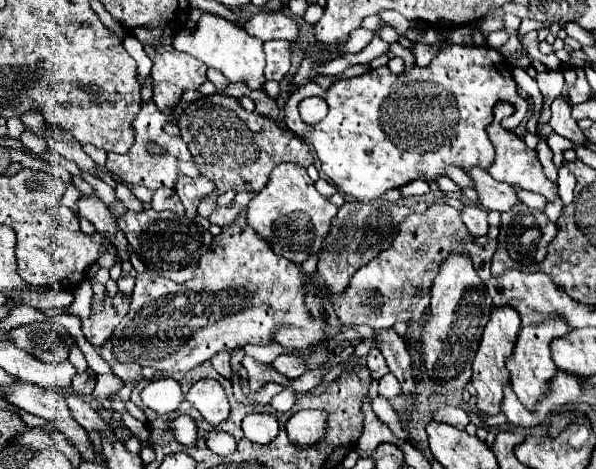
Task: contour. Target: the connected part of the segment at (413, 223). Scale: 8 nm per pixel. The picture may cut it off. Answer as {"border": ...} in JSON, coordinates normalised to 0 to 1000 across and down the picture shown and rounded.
{"border":[[[735,429],[725,441],[718,441],[715,454],[688,458],[678,467],[661,518],[648,535],[641,535],[641,544],[624,552],[614,569],[597,578],[581,620],[560,642],[560,667],[577,693],[621,693],[628,701],[654,701],[664,684],[681,684],[681,689],[708,684],[721,655],[725,599],[735,582],[738,561],[748,548],[755,548],[758,539],[785,539],[802,588],[815,601],[824,593],[822,561],[826,561],[826,544],[832,539],[832,531],[836,531],[836,510],[822,510],[819,501],[792,505],[772,467],[772,454],[762,441],[748,437],[745,429]]]}

